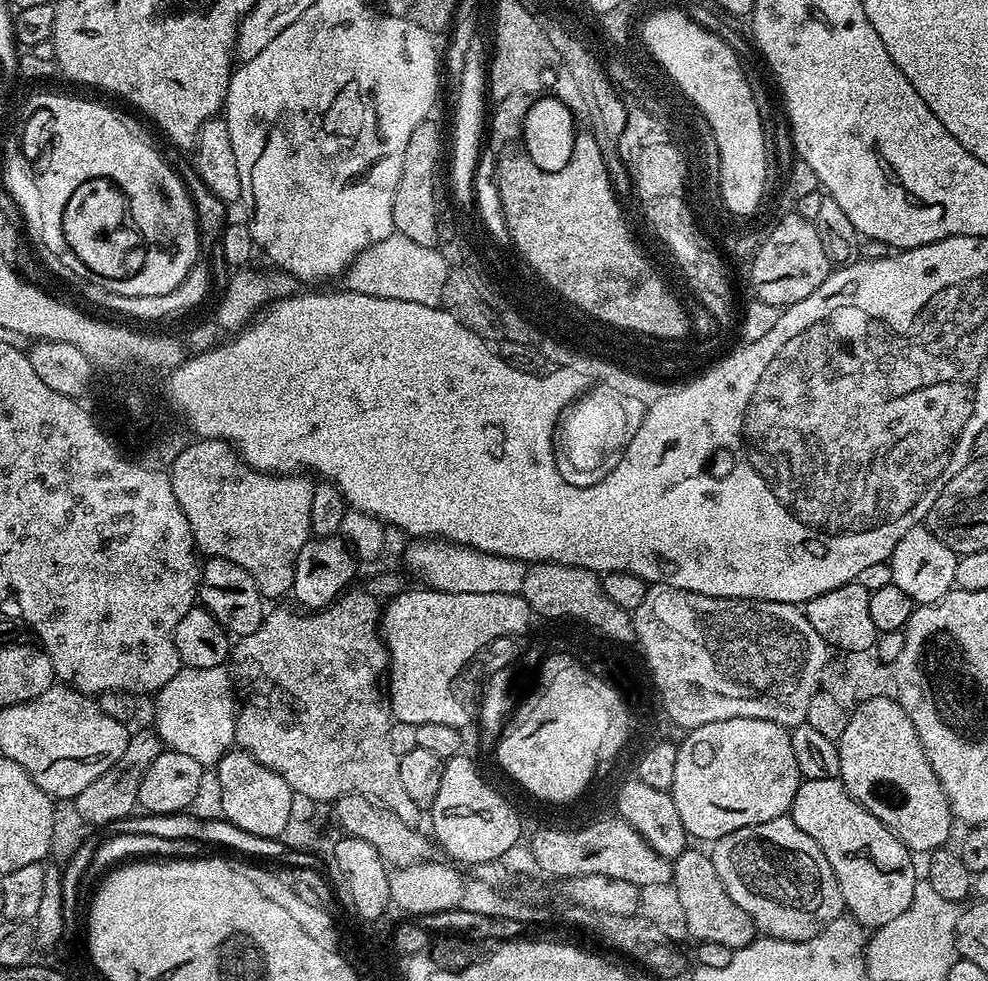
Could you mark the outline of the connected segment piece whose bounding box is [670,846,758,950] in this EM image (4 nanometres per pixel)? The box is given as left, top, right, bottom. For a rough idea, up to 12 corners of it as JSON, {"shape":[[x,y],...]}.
{"shape":[[684,849],[671,887],[696,942],[733,950],[756,923],[726,894],[707,851]]}

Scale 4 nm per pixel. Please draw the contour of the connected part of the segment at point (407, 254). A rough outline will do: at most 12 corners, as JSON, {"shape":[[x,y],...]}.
{"shape":[[393,234],[357,254],[346,288],[440,304],[450,265]]}

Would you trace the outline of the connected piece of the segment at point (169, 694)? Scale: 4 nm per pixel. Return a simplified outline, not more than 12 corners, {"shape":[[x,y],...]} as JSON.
{"shape":[[227,667],[185,668],[155,693],[165,749],[215,766],[236,739]]}

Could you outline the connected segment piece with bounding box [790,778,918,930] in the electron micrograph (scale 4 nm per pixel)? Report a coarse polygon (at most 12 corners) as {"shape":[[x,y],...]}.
{"shape":[[839,778],[804,780],[790,818],[865,929],[918,887],[913,853]]}

